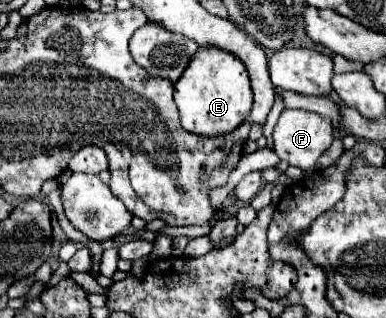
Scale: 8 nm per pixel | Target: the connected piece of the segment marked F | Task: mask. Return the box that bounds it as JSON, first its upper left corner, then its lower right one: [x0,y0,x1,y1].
[273,109,335,171]

